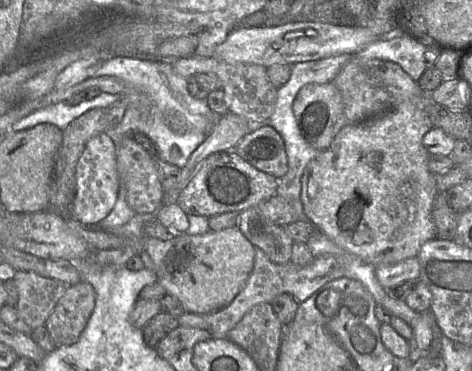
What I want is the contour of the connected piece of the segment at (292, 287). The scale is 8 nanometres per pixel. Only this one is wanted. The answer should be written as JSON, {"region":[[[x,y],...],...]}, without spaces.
{"region":[[[255,247],[254,266],[242,290],[225,307],[202,315],[213,338],[227,338],[228,333],[237,325],[243,316],[255,305],[269,303],[280,294],[290,294],[299,303],[308,299],[314,292],[326,283],[344,277],[344,268],[332,255],[314,257],[313,262],[299,267],[291,261],[283,264],[272,262],[258,247]]]}

